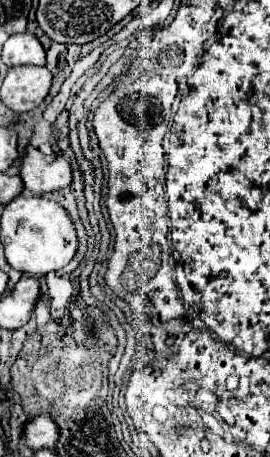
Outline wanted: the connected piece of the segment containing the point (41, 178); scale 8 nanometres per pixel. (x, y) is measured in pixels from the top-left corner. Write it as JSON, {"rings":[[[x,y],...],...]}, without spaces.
{"rings":[[[28,145],[20,167],[24,187],[34,195],[60,191],[72,185],[72,165],[62,155],[44,155],[36,147]]]}

